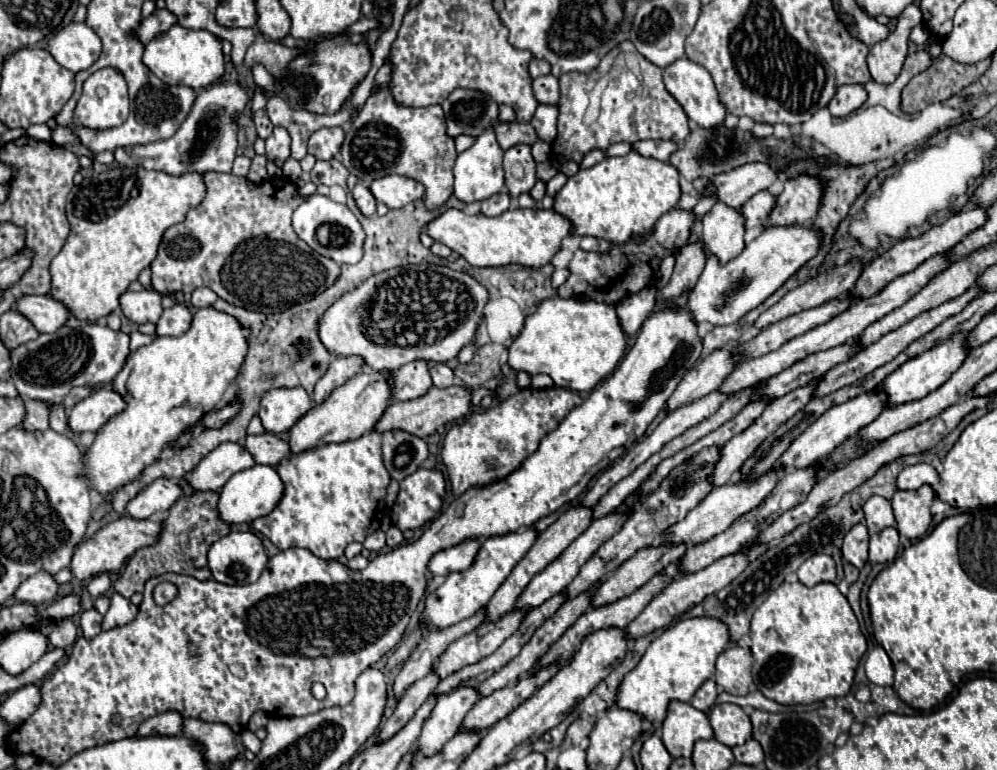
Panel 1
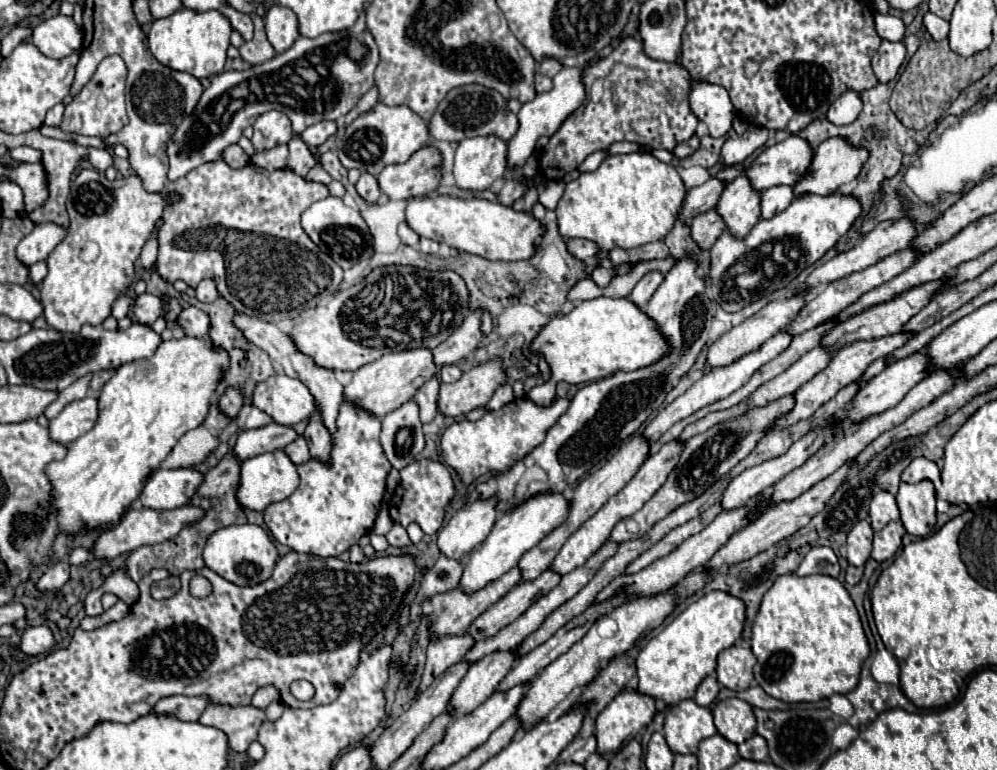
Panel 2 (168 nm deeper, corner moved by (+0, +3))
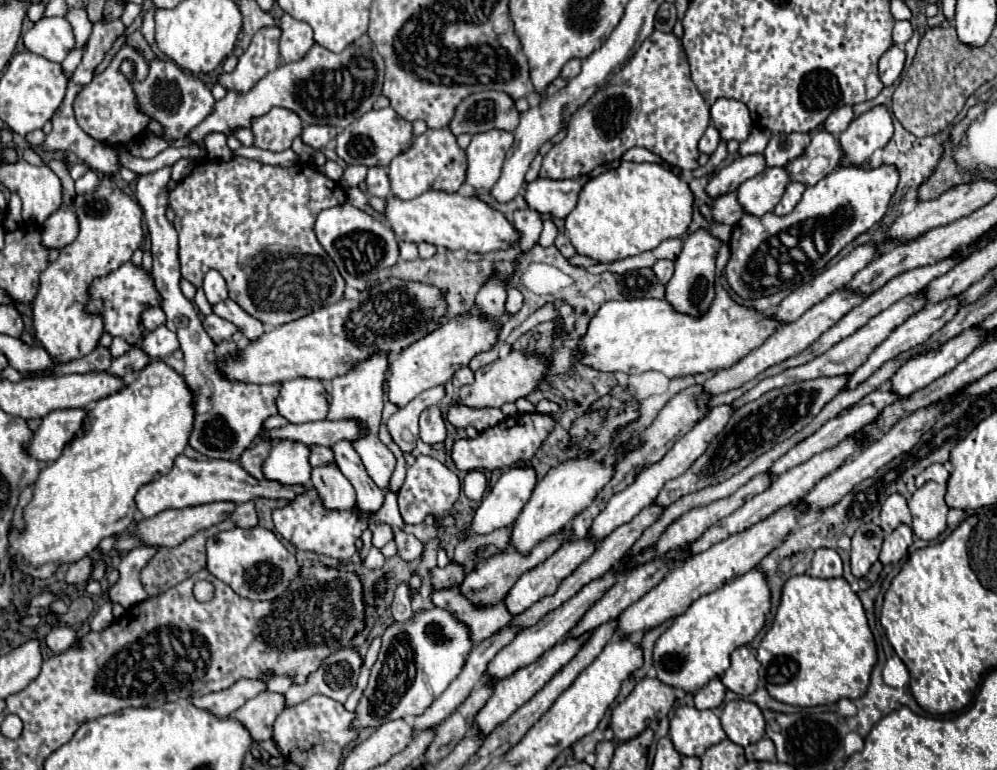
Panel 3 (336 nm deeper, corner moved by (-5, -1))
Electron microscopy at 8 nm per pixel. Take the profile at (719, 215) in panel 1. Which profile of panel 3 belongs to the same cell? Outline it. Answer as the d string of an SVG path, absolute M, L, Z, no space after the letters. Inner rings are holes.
M782 167L764 169L756 177L740 185L738 203L742 205L744 213L762 217L778 205L786 185L788 185L788 177Z

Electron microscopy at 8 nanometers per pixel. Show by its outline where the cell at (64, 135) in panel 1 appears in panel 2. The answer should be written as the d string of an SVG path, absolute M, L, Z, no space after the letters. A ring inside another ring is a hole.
M111 55L105 61L101 61L89 83L65 107L61 129L77 135L107 137L111 133L117 133L121 127L125 127L129 121L125 113L125 79L127 79L127 69L121 57Z

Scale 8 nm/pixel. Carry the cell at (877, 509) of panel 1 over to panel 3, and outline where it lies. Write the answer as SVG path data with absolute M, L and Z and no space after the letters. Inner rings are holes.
M894 493L894 495L890 495L886 501L884 501L884 505L882 505L882 509L880 509L880 527L882 527L882 531L888 535L888 533L892 533L898 525L902 525L902 523L906 523L906 525L910 525L910 521L912 521L912 515L910 515L910 509L908 509L908 505L906 505L906 499L902 497L902 495L898 495L898 493Z

